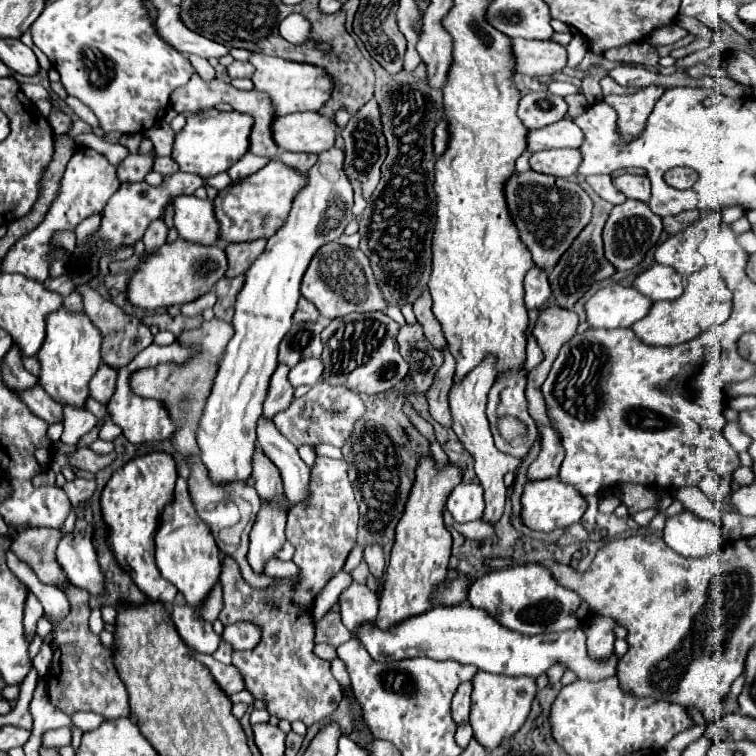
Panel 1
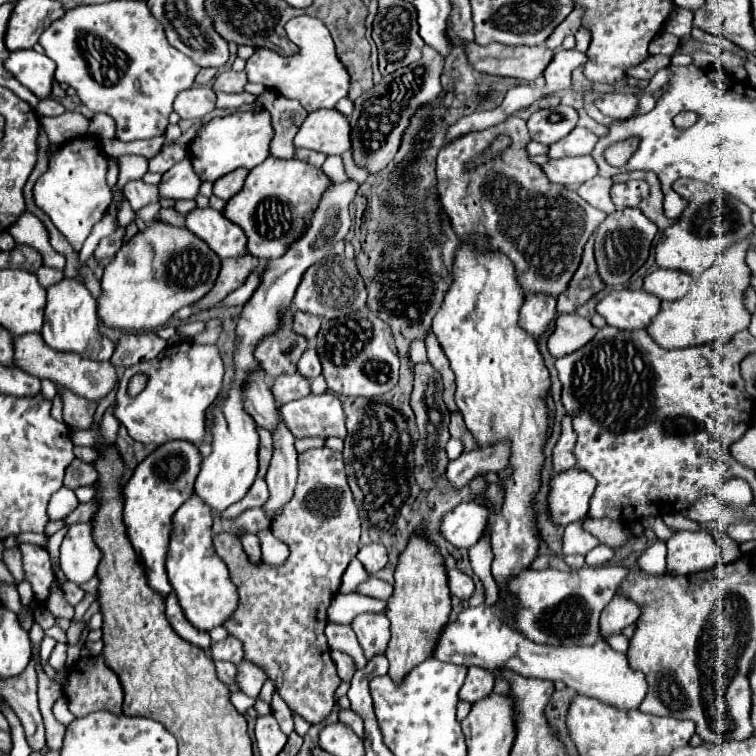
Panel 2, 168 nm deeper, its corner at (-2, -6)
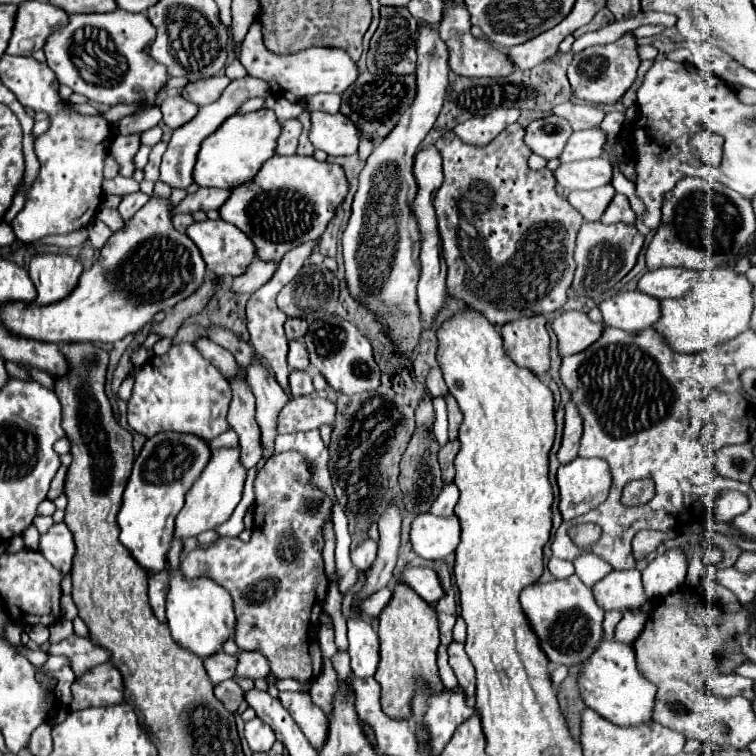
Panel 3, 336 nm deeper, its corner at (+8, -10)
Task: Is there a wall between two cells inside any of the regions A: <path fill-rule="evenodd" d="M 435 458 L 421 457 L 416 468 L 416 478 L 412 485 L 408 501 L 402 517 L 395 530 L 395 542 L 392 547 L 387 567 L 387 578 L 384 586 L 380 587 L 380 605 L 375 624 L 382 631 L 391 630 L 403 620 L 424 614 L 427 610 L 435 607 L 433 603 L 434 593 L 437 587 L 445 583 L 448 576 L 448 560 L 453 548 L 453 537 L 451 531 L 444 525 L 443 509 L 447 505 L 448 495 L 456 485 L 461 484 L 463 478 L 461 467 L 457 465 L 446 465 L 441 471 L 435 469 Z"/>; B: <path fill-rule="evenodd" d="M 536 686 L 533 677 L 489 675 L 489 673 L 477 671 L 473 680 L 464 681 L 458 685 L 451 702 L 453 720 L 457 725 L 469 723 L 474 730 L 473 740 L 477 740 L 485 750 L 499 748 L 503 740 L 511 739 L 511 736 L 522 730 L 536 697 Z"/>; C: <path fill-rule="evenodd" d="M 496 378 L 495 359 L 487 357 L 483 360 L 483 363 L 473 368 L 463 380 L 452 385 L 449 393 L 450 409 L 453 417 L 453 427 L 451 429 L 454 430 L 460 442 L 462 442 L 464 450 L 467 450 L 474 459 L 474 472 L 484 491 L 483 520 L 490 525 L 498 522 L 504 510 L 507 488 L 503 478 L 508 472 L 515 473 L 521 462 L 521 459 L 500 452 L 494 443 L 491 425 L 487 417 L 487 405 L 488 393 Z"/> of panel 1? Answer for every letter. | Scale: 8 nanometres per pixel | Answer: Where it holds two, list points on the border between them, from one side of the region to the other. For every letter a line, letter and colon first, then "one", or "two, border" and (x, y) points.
A: one
B: two, border (473, 680), (470, 692), (469, 722)
C: one

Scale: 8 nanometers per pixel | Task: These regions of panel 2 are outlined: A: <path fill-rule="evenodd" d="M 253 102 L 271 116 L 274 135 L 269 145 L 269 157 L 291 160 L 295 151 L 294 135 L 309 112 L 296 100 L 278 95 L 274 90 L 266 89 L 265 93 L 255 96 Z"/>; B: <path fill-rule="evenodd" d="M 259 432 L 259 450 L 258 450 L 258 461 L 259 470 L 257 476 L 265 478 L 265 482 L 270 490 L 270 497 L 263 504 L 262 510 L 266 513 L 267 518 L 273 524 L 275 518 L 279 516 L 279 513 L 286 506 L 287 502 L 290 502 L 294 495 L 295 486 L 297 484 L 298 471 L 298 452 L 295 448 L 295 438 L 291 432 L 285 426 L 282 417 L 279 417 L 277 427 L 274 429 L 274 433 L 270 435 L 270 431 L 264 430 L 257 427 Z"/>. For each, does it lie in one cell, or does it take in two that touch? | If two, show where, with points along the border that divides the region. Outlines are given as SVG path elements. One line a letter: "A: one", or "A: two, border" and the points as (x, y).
A: one
B: two, border (271, 434), (273, 452), (270, 455), (269, 467), (265, 477)

